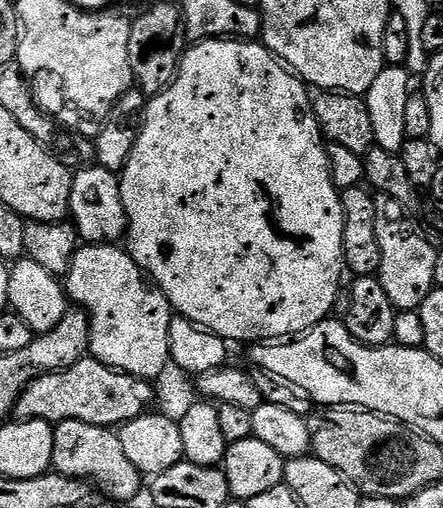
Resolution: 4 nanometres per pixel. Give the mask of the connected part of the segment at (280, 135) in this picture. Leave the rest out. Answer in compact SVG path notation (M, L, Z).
M211 38L205 42L198 42L189 45L184 51L180 67L176 73L176 78L160 94L149 97L142 111L144 123L141 121L138 126L134 152L130 152L130 160L126 164L123 174L119 175L120 191L122 192L122 204L128 217L128 228L126 231L126 249L131 254L133 260L137 262L144 271L145 275L161 292L168 298L168 303L172 305L173 311L181 318L188 318L196 323L197 326L203 326L212 334L217 334L220 338L227 340L229 343L248 342L255 344L269 340L288 340L293 336L305 334L306 331L312 330L319 322L325 321L332 310L332 305L336 302L336 293L340 290L340 277L346 274L346 263L344 260L344 245L342 244L342 232L344 231L344 209L340 203L341 191L337 190L336 185L332 182L330 168L328 167L328 152L326 149L326 139L320 132L320 125L316 119L316 107L314 105L313 95L309 87L299 78L288 78L288 67L276 57L275 54L268 51L267 46L256 40L237 40L234 38Z

